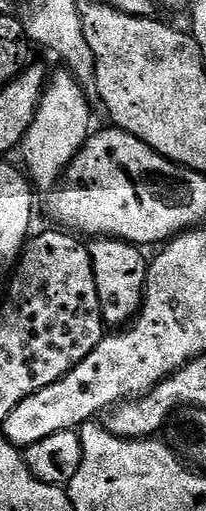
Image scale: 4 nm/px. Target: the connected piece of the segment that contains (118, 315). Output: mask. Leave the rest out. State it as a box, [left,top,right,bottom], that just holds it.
[87,238,148,326]

